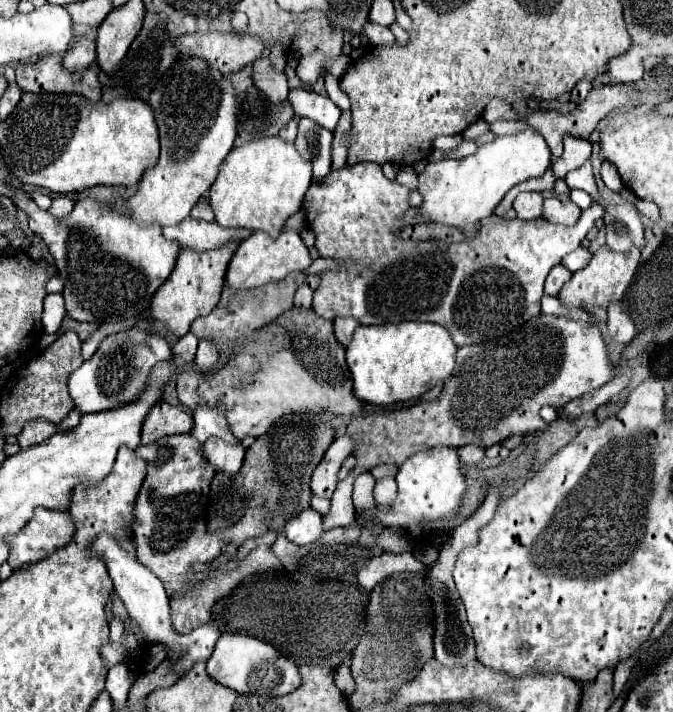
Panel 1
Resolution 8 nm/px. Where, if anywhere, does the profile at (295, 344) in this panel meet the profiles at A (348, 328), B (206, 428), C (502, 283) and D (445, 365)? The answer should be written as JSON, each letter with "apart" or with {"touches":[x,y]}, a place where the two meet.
{"A":{"touches":[335,335]},"B":{"touches":[219,410]},"C":{"touches":[319,315]},"D":{"touches":[351,379]}}

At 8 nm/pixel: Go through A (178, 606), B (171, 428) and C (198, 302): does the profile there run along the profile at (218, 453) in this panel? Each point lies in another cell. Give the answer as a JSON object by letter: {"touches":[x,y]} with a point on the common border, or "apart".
{"A":{"touches":[207,459]},"B":"apart","C":"apart"}

